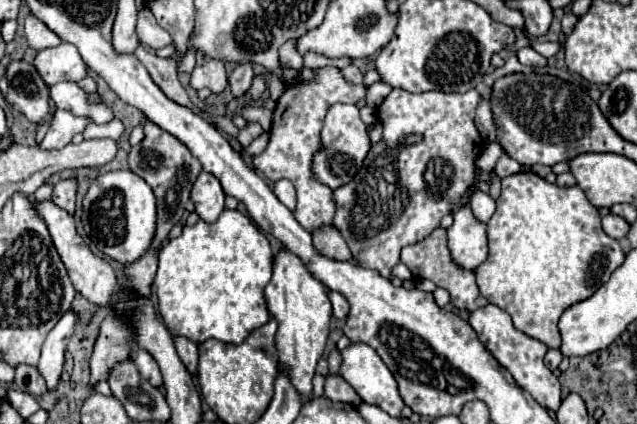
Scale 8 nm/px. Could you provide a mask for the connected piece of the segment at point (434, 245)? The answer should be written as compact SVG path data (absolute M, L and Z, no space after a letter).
M444 227L434 229L424 241L404 247L404 249L402 249L402 255L400 255L400 261L412 271L414 277L418 277L418 279L420 279L420 277L422 277L422 279L430 279L430 281L434 281L438 287L448 289L448 293L450 293L450 297L452 297L452 305L456 305L458 309L476 311L476 309L488 305L486 297L482 297L482 293L480 293L478 285L476 285L474 271L462 269L458 263L454 263L454 259L452 259L452 255L450 255L450 249L448 249L448 239L446 239L446 229L444 229Z

